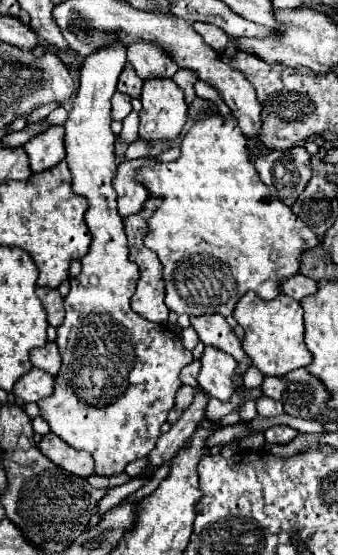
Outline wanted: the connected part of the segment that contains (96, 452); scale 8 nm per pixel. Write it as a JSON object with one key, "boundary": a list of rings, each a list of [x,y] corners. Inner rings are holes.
{"boundary":[[[117,38],[85,56],[81,64],[79,92],[65,120],[65,150],[67,164],[73,176],[73,192],[89,200],[85,222],[89,226],[93,242],[87,256],[83,256],[81,260],[81,274],[77,278],[71,278],[71,292],[65,296],[65,320],[57,328],[57,346],[63,358],[63,366],[55,376],[55,392],[49,398],[37,402],[41,408],[41,416],[51,426],[51,432],[75,450],[87,450],[95,460],[95,474],[99,476],[121,474],[129,462],[137,460],[139,456],[147,456],[155,448],[161,436],[161,426],[175,404],[177,390],[181,388],[179,372],[183,366],[193,362],[191,350],[181,344],[181,338],[175,330],[165,324],[145,320],[129,306],[139,280],[139,266],[129,260],[127,236],[123,230],[123,220],[117,212],[117,196],[111,184],[117,170],[113,152],[115,134],[109,126],[111,96],[117,90],[117,78],[125,62],[125,46]]]}

